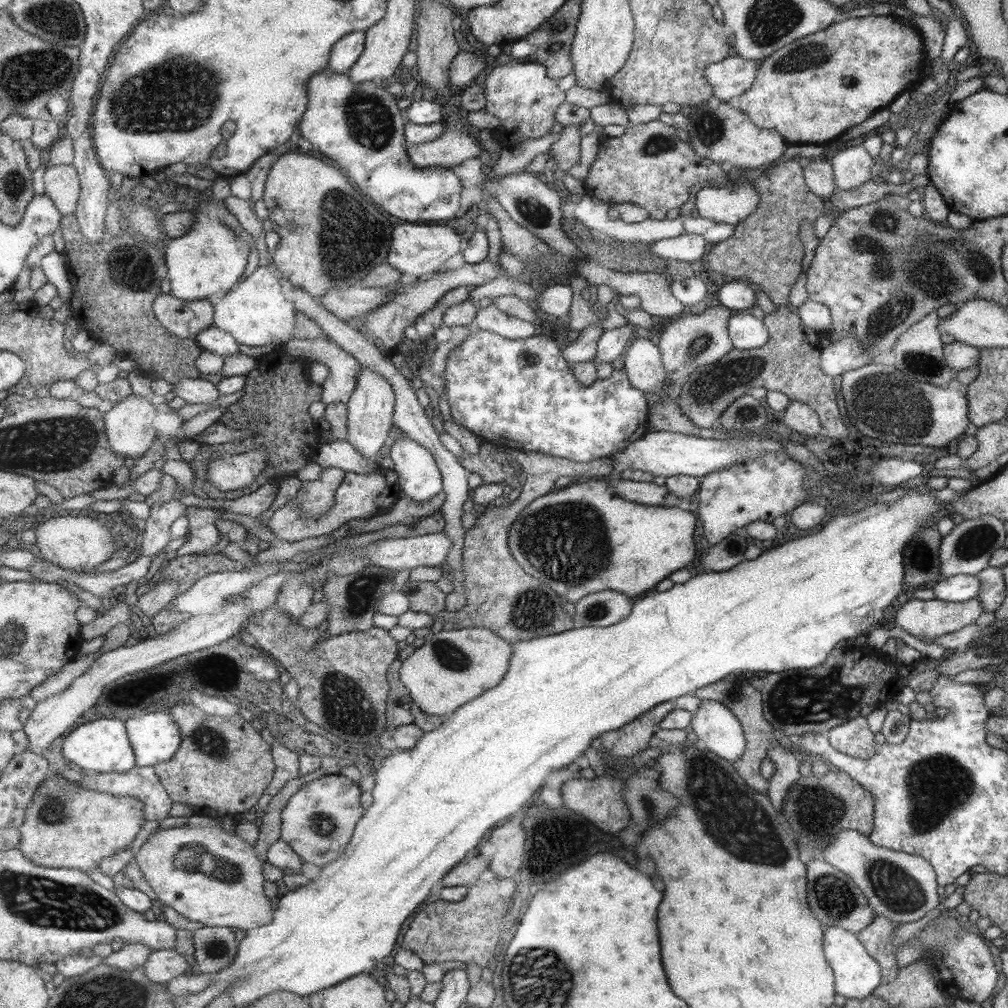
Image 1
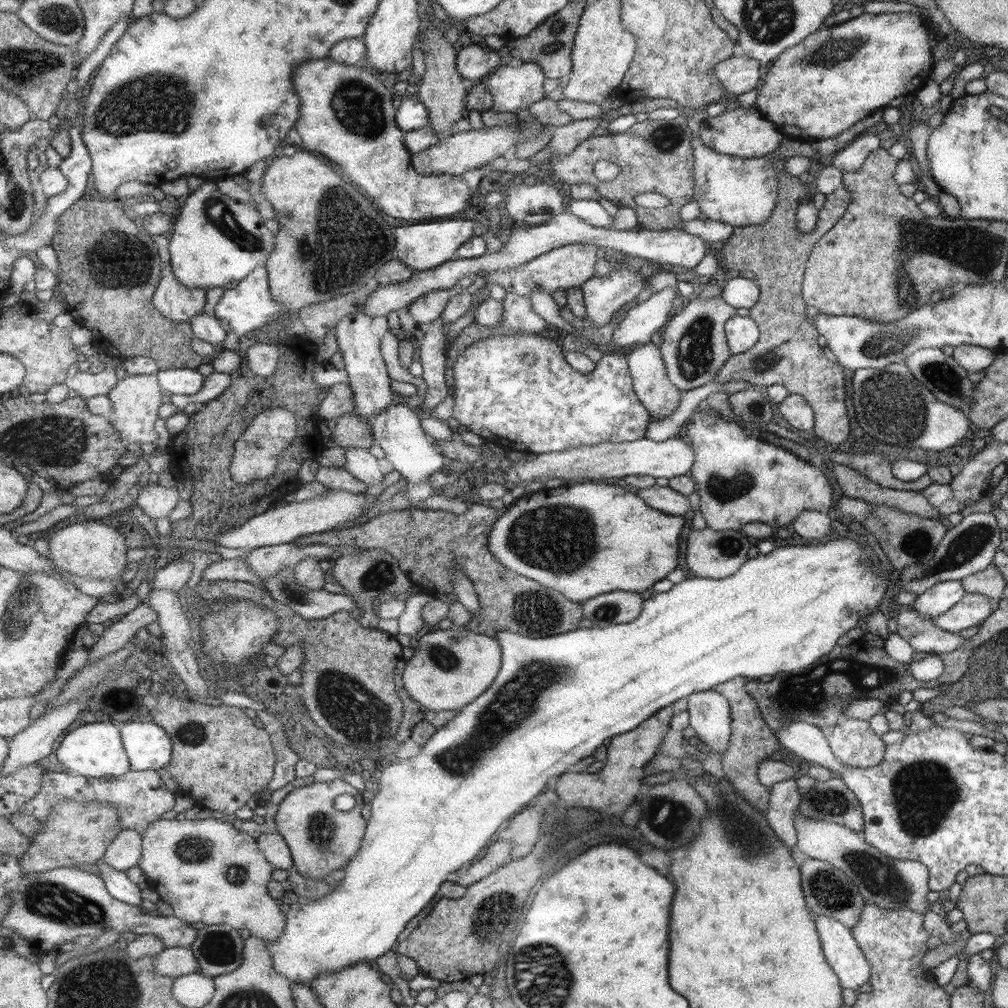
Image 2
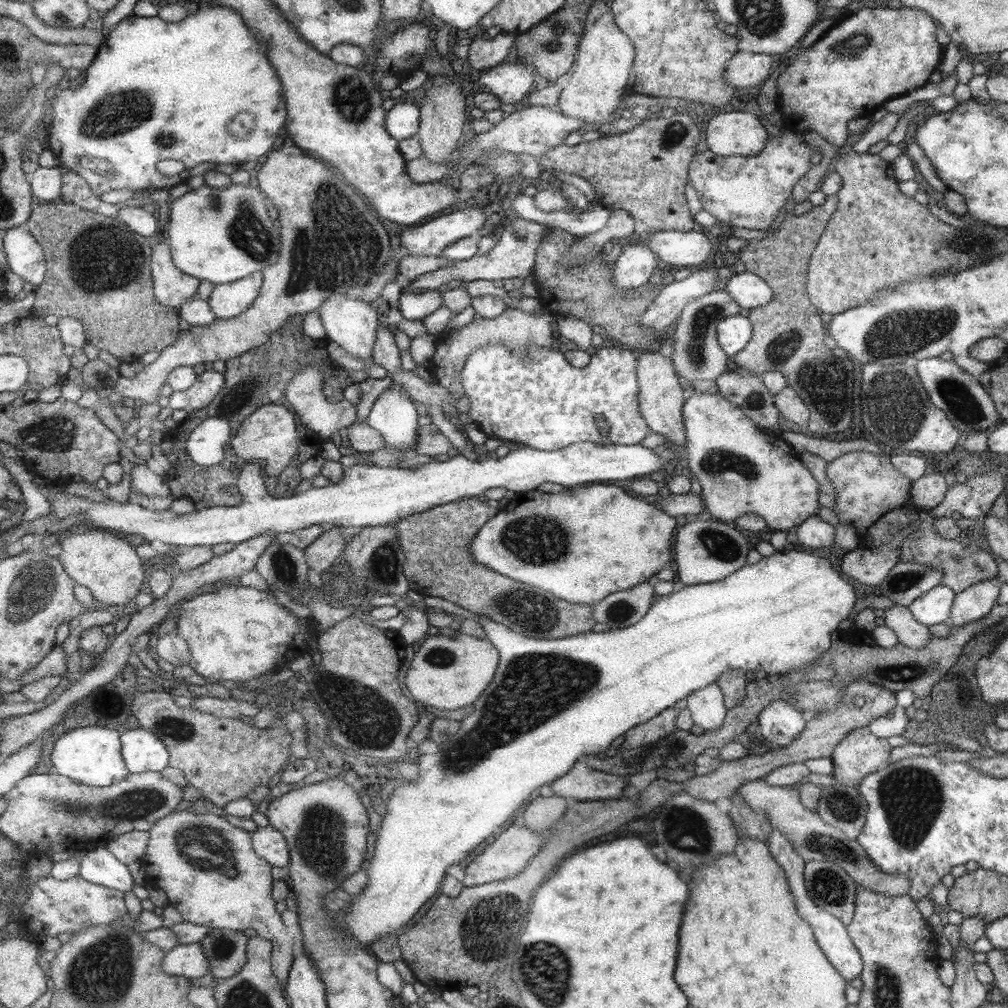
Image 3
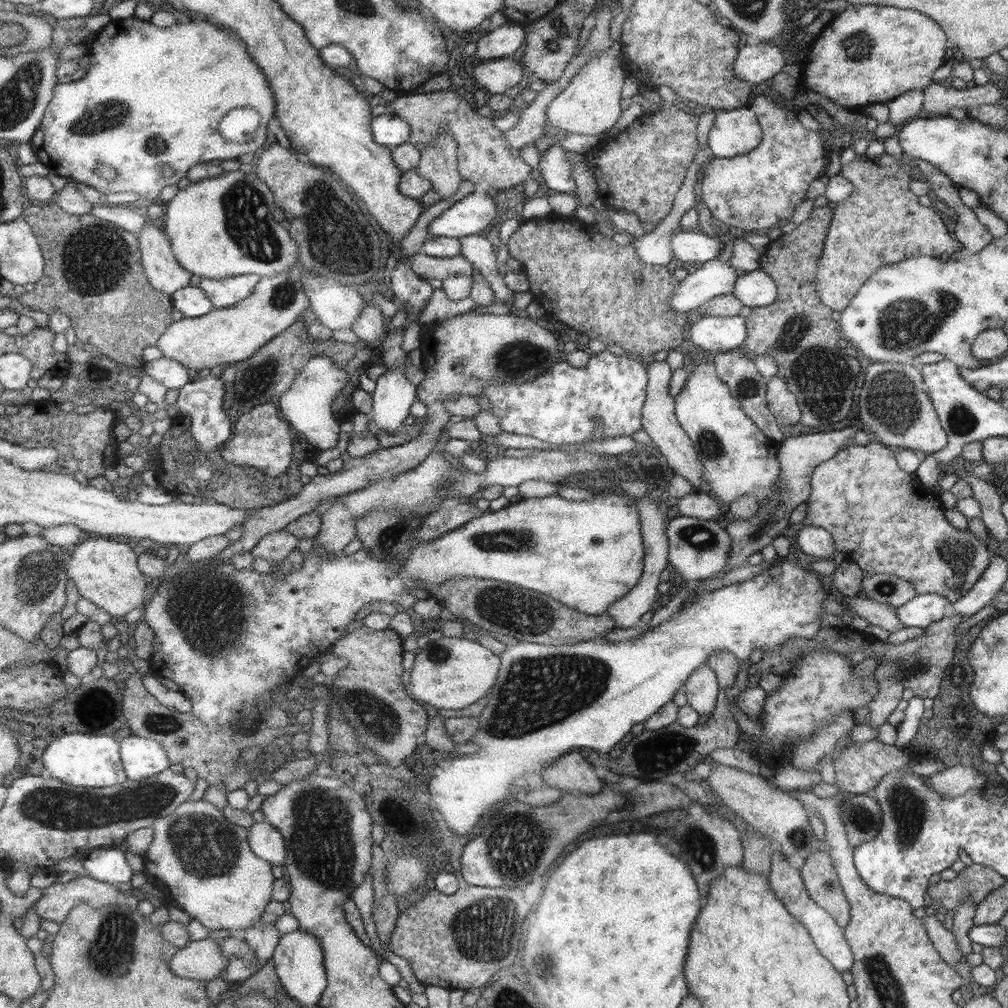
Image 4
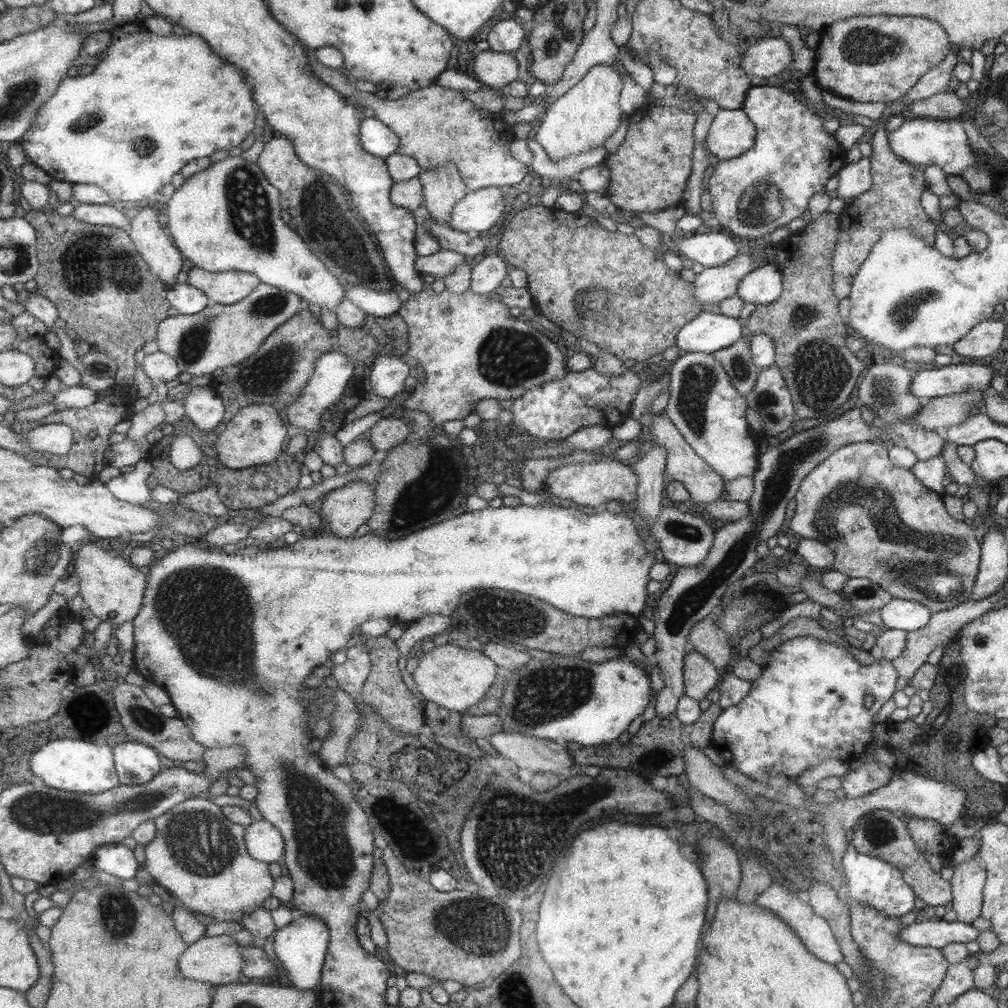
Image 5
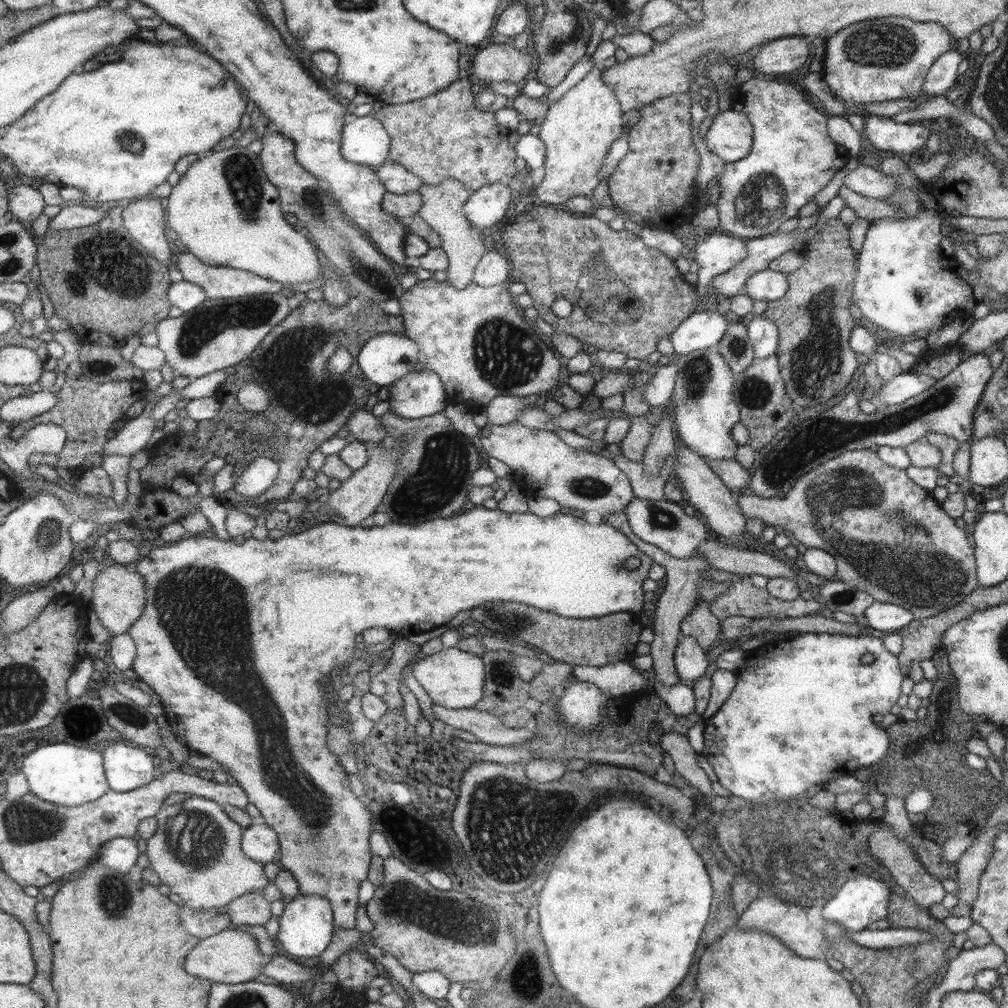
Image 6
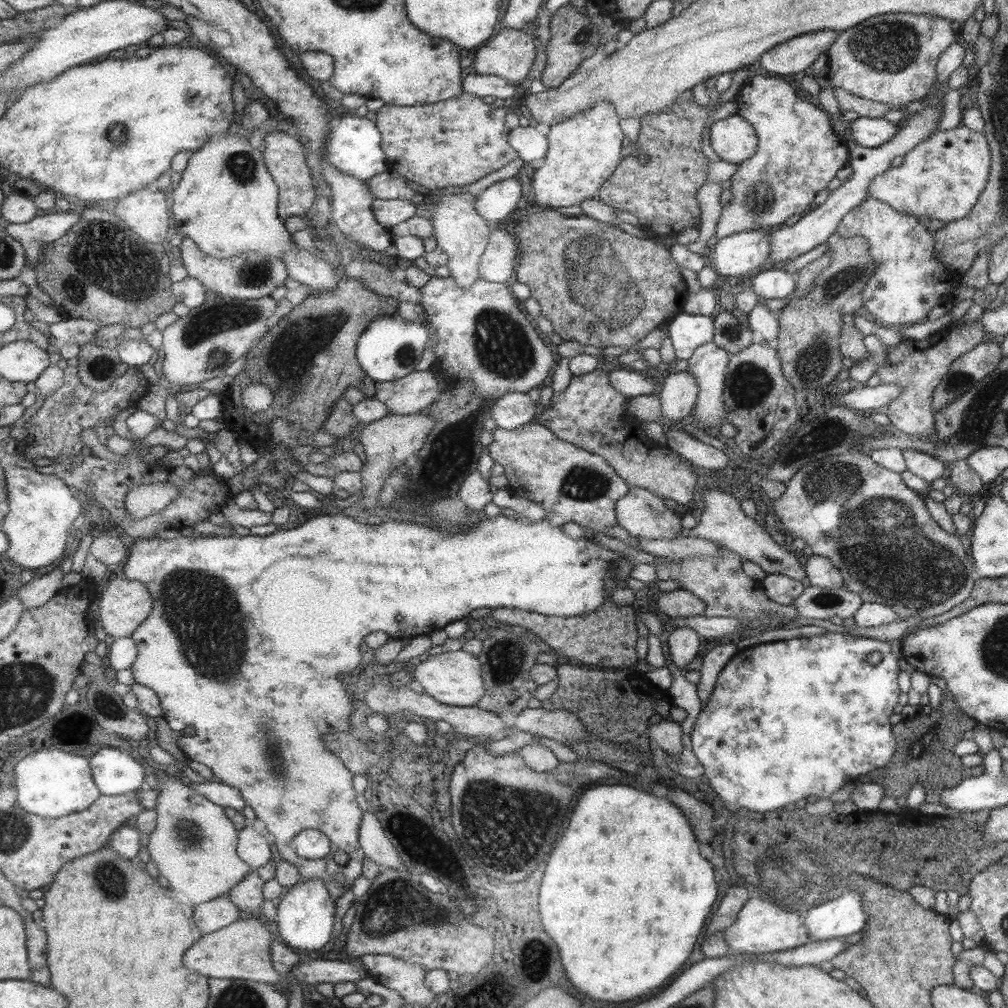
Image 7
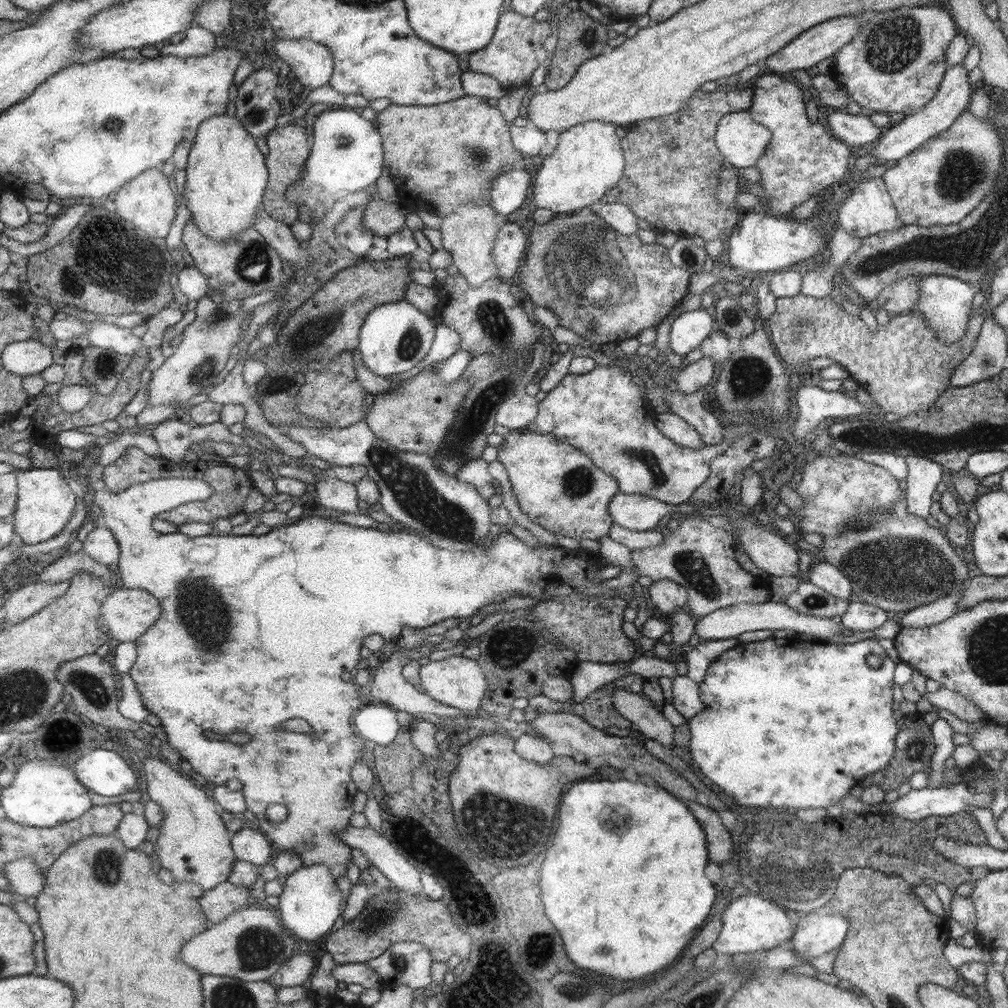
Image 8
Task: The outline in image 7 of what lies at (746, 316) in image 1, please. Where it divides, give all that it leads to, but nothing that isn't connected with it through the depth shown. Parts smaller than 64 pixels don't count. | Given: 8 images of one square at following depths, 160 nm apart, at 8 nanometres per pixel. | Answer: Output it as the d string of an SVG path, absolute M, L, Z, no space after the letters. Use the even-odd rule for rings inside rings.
M681 313L668 323L675 356L686 361L697 347L712 340L713 333L712 319L706 315Z

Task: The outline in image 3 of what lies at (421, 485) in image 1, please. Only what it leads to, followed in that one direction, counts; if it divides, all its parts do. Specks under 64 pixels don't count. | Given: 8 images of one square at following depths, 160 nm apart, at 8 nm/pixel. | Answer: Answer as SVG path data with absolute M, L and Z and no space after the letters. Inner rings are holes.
M392 382L376 398L366 421L384 436L387 446L403 451L406 458L418 454L419 414L415 401L403 386Z

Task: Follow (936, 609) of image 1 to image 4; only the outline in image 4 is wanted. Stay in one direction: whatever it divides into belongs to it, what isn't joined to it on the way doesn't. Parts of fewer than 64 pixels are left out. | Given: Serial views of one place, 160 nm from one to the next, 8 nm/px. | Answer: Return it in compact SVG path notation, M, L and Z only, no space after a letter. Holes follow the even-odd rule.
M995 555L977 580L976 586L973 586L972 590L963 595L959 601L953 603L950 611L965 618L974 615L990 604L991 598L997 594L1005 579L1007 579L1007 562L999 555Z

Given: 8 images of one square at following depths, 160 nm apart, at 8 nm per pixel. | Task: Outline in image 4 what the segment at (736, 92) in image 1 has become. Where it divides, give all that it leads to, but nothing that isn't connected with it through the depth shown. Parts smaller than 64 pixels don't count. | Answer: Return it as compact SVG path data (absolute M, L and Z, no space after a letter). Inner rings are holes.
M745 41L734 61L734 74L753 84L775 77L784 68L779 48L771 44Z

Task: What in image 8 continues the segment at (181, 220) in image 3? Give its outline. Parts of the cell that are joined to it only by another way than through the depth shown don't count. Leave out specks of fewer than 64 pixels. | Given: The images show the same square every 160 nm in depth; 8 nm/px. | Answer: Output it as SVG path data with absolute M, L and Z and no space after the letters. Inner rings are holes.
M236 115L205 120L186 169L183 192L191 212L189 222L195 221L211 240L229 240L243 234L258 219L256 214L264 206L269 178L265 154Z

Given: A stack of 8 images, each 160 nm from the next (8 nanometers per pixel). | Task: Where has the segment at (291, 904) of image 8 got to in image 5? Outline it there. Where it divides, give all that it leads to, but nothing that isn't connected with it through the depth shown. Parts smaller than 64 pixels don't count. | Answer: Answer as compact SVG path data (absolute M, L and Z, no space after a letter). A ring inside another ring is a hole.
M299 909L292 911L293 920L290 924L273 934L275 953L285 969L292 986L301 990L311 990L321 984L322 972L326 963L332 941L332 930L317 915L302 913Z

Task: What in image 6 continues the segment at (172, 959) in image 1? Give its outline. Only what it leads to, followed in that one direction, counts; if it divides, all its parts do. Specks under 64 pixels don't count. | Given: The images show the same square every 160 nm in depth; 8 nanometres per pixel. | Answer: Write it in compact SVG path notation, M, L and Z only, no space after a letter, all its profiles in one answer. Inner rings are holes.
M229 927L215 936L200 939L186 959L189 974L209 978L214 983L237 984L257 980L257 976L264 974L271 958L261 950L258 938L249 931Z

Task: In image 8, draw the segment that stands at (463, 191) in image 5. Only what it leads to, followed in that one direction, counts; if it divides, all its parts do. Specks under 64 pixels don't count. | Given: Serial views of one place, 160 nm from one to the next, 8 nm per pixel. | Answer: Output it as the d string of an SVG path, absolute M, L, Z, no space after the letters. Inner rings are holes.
M489 204L459 206L458 210L444 218L440 230L442 248L453 256L453 266L459 270L459 277L467 278L467 282L474 287L480 287L486 280L495 277L498 272L491 256L495 235L499 229L495 223L495 214Z

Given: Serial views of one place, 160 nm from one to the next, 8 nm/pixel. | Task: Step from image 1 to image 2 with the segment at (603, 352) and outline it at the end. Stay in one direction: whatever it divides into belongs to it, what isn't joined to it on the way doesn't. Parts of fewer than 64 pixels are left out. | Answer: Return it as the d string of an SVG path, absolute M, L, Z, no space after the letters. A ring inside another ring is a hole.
M665 287L629 308L613 330L608 348L612 349L613 344L620 347L627 344L649 344L651 336L655 332L660 333L674 313L674 298L676 292L671 287Z

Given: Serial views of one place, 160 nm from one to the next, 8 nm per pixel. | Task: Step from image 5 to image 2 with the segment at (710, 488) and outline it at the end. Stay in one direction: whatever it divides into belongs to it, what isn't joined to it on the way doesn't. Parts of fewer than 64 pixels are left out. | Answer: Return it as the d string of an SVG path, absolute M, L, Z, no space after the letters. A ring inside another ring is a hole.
M651 342L638 345L626 356L628 370L632 376L632 389L635 391L641 406L644 406L644 409L651 415L651 420L663 420L673 414L683 392L673 386L671 380L668 379L667 368L664 366L664 362L661 362L662 354L659 354L657 345Z

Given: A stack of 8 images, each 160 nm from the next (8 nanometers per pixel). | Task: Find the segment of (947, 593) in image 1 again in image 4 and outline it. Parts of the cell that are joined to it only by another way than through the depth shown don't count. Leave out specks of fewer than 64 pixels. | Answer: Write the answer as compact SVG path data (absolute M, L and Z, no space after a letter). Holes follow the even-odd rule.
M935 594L915 595L903 606L895 608L895 615L903 627L925 628L938 622L949 610L947 601Z

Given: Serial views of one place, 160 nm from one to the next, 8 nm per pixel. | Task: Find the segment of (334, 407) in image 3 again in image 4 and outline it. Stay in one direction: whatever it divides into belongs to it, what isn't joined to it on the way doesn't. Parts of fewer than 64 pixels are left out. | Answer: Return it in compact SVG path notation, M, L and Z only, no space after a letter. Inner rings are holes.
M313 356L291 389L280 398L279 407L282 415L319 451L335 448L339 444L339 437L344 435L341 432L341 422L333 416L331 404L334 397L344 389L348 381L346 376L343 367L335 364L334 360L327 356Z

